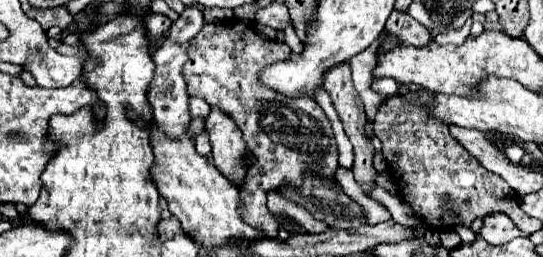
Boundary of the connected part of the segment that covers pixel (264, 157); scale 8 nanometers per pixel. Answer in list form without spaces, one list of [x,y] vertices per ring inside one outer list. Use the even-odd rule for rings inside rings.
[[[233,19],[229,23],[207,23],[201,29],[201,35],[189,45],[189,63],[185,63],[183,71],[189,97],[205,99],[211,107],[225,111],[243,131],[247,151],[255,157],[255,163],[241,187],[241,216],[251,227],[259,227],[269,239],[278,236],[279,223],[267,208],[267,193],[287,187],[297,189],[303,183],[303,175],[333,183],[339,167],[331,123],[315,99],[289,99],[259,83],[261,67],[285,61],[289,55],[291,49],[283,41],[267,39],[251,25]],[[315,155],[319,155],[317,161]]]

